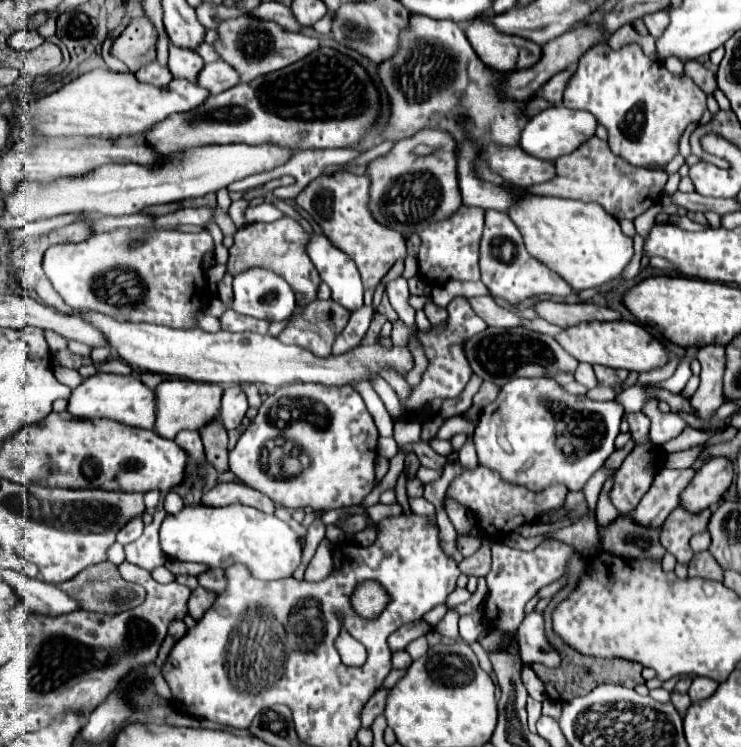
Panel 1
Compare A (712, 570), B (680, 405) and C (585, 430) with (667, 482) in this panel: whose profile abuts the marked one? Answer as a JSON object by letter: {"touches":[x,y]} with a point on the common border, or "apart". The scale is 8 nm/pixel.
{"A":"apart","B":"apart","C":"apart"}

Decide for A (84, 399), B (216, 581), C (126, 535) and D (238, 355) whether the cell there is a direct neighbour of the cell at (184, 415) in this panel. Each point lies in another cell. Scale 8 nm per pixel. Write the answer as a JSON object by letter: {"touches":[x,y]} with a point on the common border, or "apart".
{"A":{"touches":[154,409]},"B":"apart","C":"apart","D":{"touches":[194,381]}}

